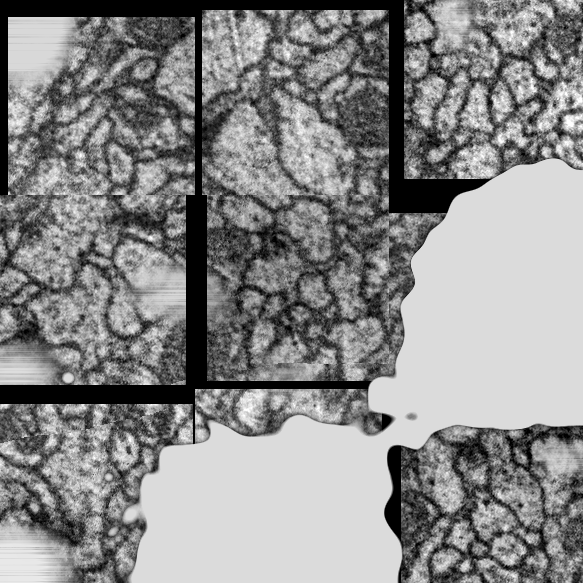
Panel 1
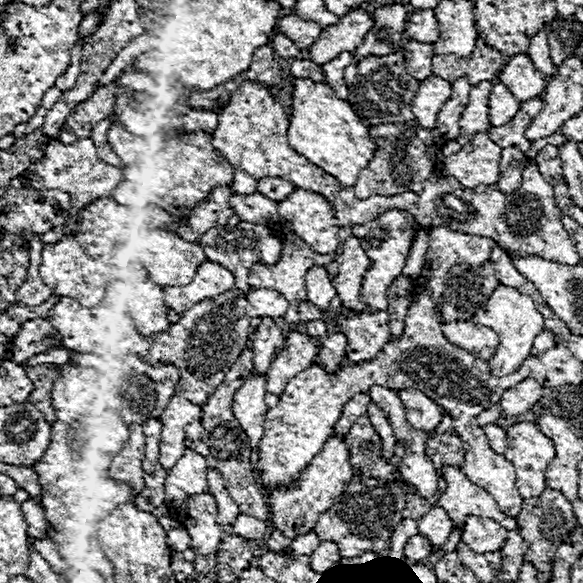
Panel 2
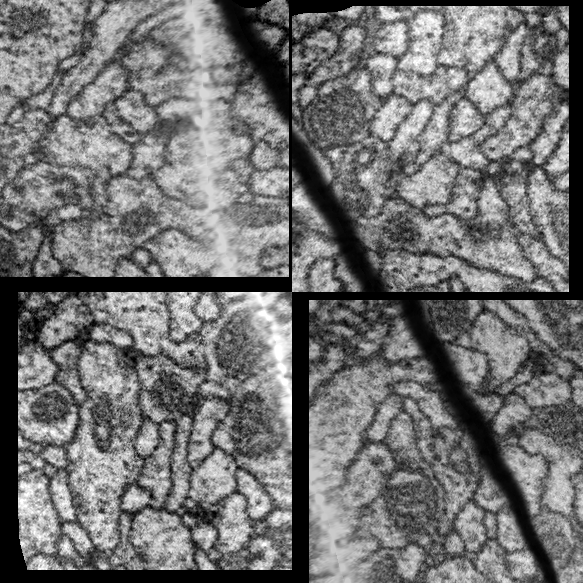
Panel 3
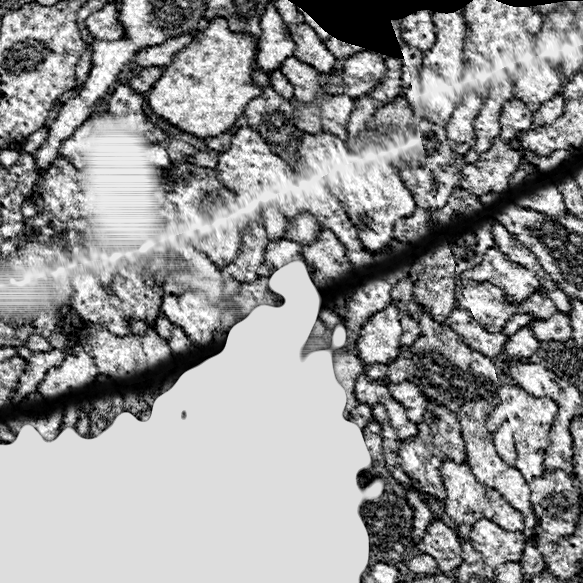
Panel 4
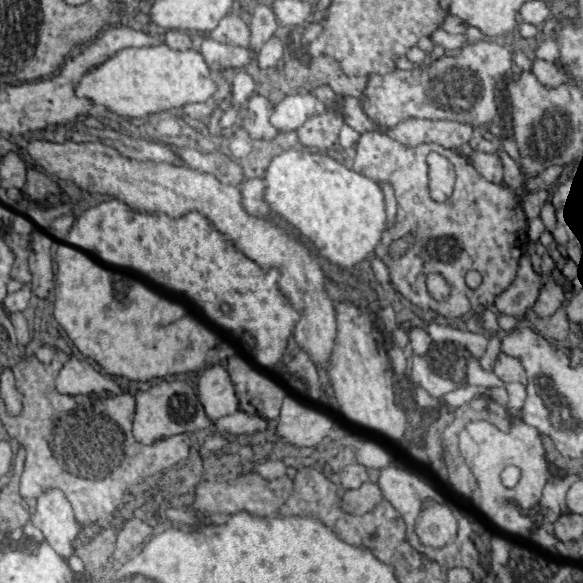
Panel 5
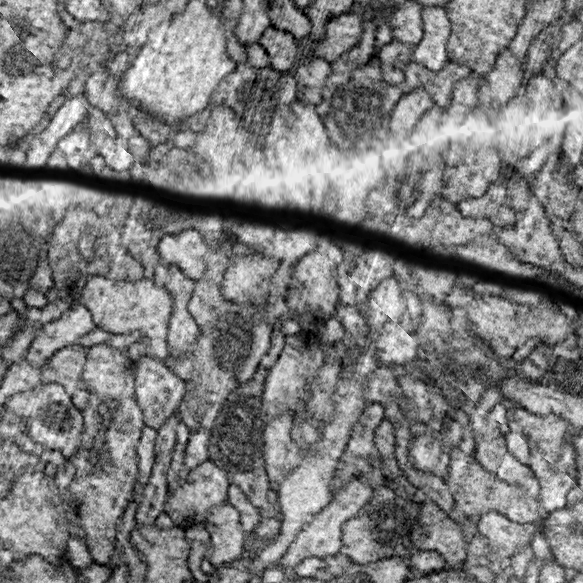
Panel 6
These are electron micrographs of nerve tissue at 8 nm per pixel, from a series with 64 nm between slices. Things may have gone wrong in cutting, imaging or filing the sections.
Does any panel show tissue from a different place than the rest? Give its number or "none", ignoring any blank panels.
5

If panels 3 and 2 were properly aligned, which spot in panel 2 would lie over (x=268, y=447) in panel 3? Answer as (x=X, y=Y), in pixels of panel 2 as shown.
(x=235, y=451)

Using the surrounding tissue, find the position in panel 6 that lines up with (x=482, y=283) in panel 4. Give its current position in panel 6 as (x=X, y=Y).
(x=494, y=298)

